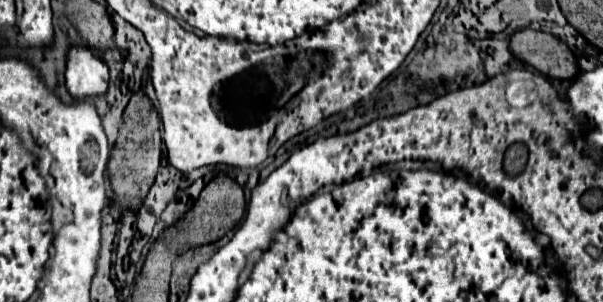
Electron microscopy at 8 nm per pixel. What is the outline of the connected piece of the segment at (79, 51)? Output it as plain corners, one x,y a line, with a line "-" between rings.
72,46
66,66
66,88
74,98
94,98
108,92
108,66
88,48

